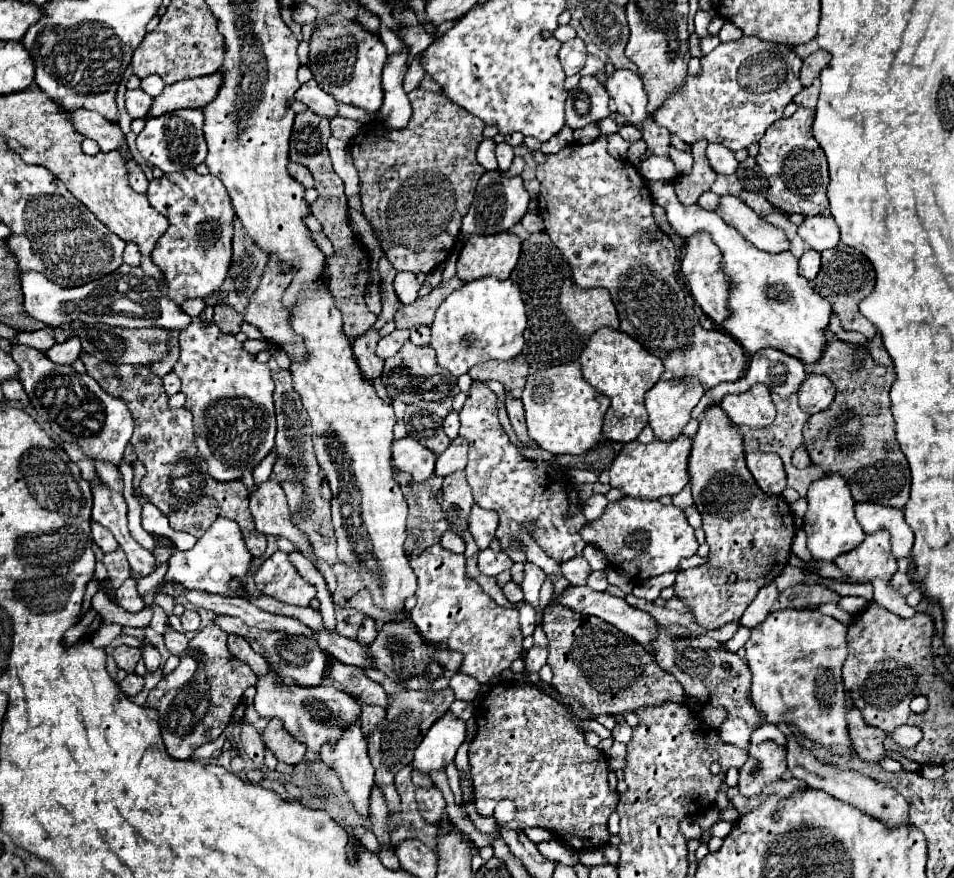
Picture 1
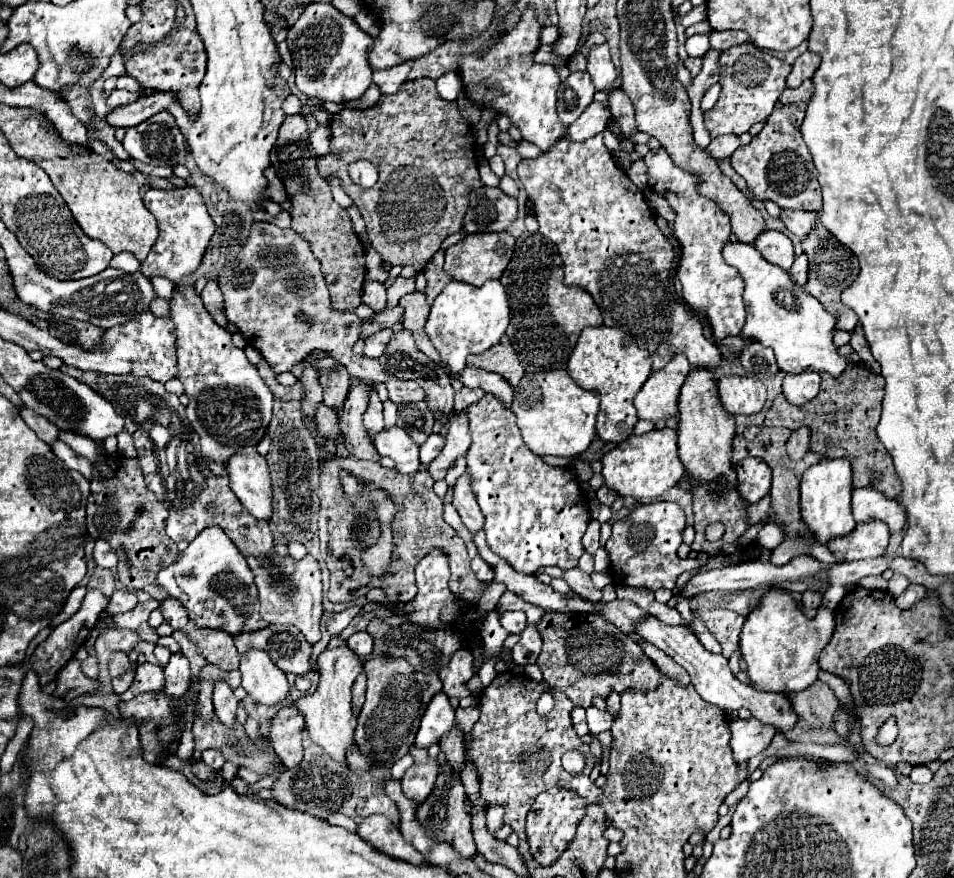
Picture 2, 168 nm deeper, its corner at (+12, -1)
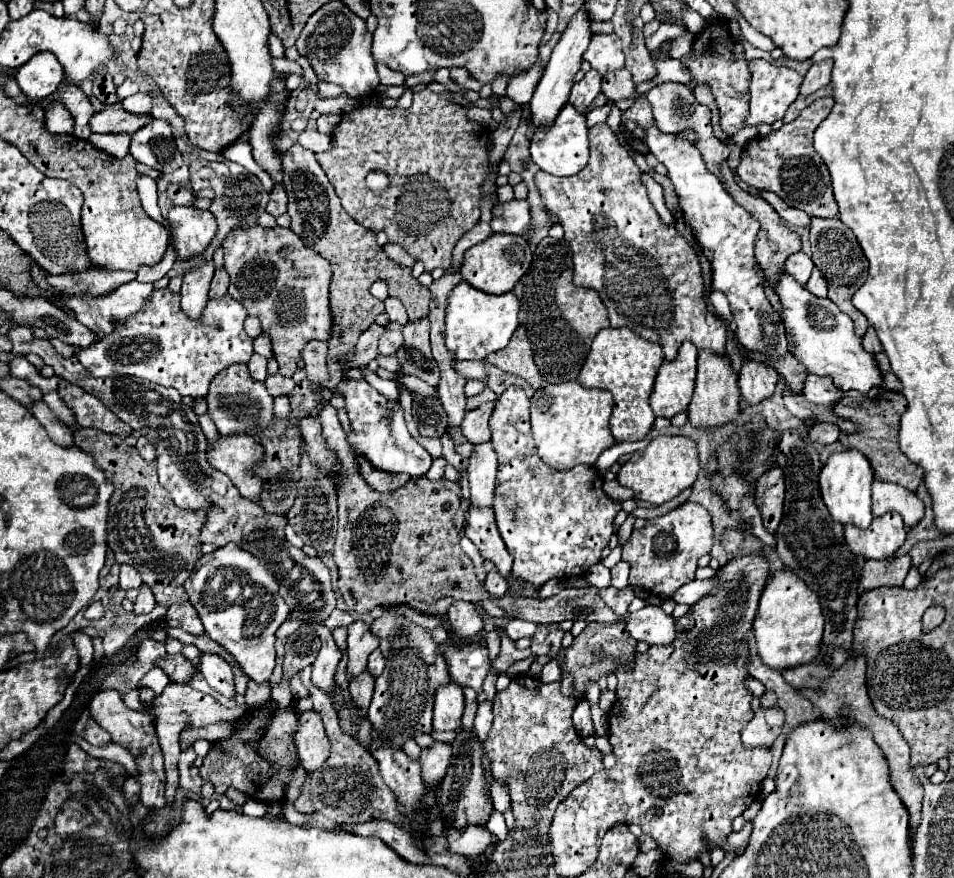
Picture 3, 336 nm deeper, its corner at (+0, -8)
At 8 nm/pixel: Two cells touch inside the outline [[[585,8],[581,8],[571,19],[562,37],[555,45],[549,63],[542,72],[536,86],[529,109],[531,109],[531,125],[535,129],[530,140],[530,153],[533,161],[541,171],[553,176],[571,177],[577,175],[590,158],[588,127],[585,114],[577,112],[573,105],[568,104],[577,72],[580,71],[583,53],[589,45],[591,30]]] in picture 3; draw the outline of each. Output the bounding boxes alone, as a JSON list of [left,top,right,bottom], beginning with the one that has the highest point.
[[529,8,591,132],[530,104,590,177]]

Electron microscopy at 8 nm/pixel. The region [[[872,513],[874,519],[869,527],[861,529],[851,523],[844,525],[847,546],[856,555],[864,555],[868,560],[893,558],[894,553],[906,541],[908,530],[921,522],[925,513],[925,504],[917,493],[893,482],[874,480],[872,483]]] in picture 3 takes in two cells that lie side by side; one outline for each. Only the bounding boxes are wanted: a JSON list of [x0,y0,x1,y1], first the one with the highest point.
[[872,480,925,530],[844,511,907,560]]

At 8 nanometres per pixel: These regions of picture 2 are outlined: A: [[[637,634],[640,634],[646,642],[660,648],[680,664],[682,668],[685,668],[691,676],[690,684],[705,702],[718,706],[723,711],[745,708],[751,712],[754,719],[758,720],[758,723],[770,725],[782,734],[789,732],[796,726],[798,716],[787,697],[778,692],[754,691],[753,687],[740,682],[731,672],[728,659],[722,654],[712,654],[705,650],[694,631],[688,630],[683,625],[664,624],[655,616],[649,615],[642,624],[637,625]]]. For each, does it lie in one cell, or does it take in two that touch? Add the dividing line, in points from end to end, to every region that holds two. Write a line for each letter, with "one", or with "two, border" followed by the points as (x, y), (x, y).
A: one

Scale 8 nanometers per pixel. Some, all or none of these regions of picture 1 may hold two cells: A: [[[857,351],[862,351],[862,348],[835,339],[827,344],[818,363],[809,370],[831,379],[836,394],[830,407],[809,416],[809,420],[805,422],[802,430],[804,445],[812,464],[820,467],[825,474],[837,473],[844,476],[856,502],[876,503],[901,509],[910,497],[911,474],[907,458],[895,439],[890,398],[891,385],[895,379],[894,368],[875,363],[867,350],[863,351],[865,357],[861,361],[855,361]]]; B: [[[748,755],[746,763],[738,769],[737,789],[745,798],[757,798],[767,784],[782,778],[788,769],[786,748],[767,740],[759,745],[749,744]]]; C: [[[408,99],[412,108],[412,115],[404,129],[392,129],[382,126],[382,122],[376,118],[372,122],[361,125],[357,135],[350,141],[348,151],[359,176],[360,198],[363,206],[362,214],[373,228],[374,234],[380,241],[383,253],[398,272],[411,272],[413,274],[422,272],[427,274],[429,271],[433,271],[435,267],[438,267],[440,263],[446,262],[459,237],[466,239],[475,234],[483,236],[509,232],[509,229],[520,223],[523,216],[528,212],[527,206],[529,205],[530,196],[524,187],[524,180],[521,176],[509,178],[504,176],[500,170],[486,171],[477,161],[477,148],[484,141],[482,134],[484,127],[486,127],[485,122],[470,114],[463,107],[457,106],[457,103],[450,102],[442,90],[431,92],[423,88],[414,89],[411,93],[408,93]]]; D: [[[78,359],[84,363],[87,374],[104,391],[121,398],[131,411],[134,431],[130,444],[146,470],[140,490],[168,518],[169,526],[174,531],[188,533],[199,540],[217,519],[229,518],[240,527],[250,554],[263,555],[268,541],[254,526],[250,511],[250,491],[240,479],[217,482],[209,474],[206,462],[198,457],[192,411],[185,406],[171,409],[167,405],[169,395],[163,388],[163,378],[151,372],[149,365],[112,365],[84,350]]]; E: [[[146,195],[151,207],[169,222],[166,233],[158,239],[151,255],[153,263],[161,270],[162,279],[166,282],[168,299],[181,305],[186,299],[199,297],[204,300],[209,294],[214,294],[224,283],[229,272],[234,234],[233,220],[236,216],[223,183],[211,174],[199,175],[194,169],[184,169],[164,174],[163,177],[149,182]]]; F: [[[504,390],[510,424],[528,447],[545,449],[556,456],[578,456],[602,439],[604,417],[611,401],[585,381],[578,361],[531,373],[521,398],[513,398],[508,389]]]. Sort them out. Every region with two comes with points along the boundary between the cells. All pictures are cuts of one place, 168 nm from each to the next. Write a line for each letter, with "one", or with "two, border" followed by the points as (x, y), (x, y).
A: one
B: one
C: two, border (486, 172), (478, 179), (473, 198), (461, 219), (460, 236)
D: one
E: one
F: two, border (520, 398), (528, 436), (538, 447)

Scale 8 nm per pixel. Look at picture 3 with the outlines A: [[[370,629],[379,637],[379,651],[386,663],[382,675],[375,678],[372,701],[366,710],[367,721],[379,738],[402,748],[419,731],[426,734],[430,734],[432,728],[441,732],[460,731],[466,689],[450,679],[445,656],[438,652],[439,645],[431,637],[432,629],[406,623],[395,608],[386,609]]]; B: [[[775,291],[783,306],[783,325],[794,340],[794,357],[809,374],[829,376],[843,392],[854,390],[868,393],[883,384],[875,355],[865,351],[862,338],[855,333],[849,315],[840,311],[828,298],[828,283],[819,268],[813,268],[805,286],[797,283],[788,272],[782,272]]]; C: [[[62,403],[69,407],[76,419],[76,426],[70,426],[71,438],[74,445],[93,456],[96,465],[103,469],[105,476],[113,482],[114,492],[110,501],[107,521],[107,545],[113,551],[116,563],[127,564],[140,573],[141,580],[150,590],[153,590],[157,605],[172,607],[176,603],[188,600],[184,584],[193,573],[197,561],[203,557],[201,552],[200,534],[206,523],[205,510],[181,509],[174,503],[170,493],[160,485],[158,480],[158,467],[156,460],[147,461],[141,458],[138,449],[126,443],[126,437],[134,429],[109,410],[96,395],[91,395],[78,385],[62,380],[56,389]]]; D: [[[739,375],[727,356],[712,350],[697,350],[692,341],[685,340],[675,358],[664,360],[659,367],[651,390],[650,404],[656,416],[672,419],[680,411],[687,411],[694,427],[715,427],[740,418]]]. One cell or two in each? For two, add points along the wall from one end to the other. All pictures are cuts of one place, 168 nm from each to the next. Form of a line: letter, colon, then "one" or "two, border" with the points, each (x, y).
A: two, border (452, 680), (441, 683), (435, 689), (431, 716), (432, 727)
B: two, border (803, 286), (816, 296), (827, 298)
C: two, border (76, 426), (93, 427), (110, 434), (118, 434), (125, 438)
D: two, border (698, 350), (695, 363), (694, 387), (686, 410)

